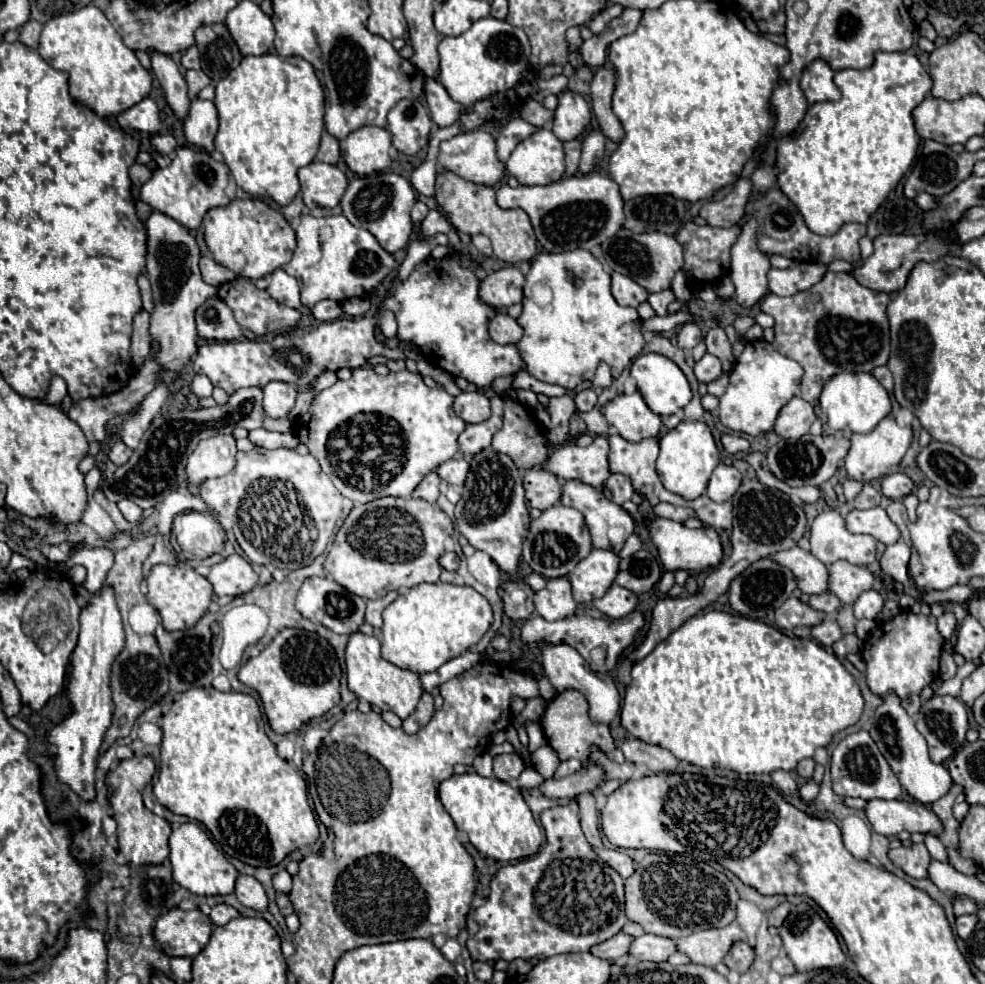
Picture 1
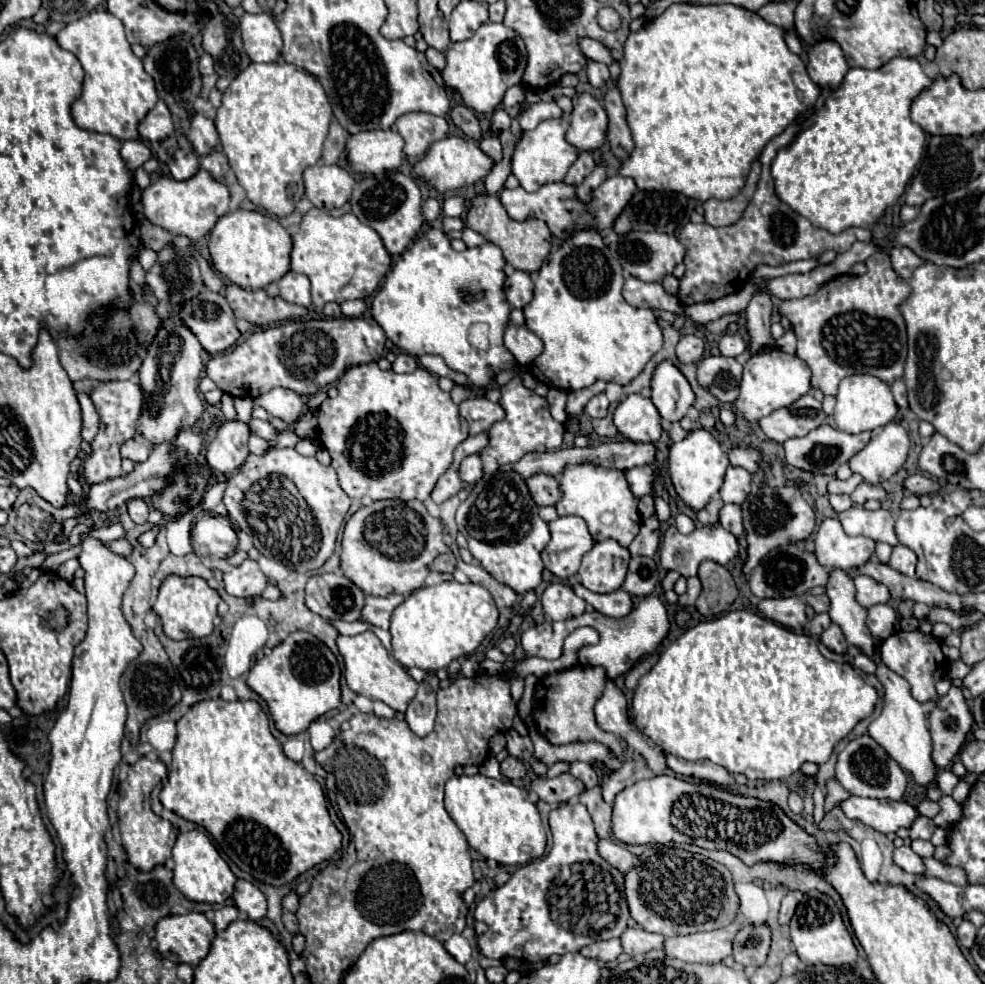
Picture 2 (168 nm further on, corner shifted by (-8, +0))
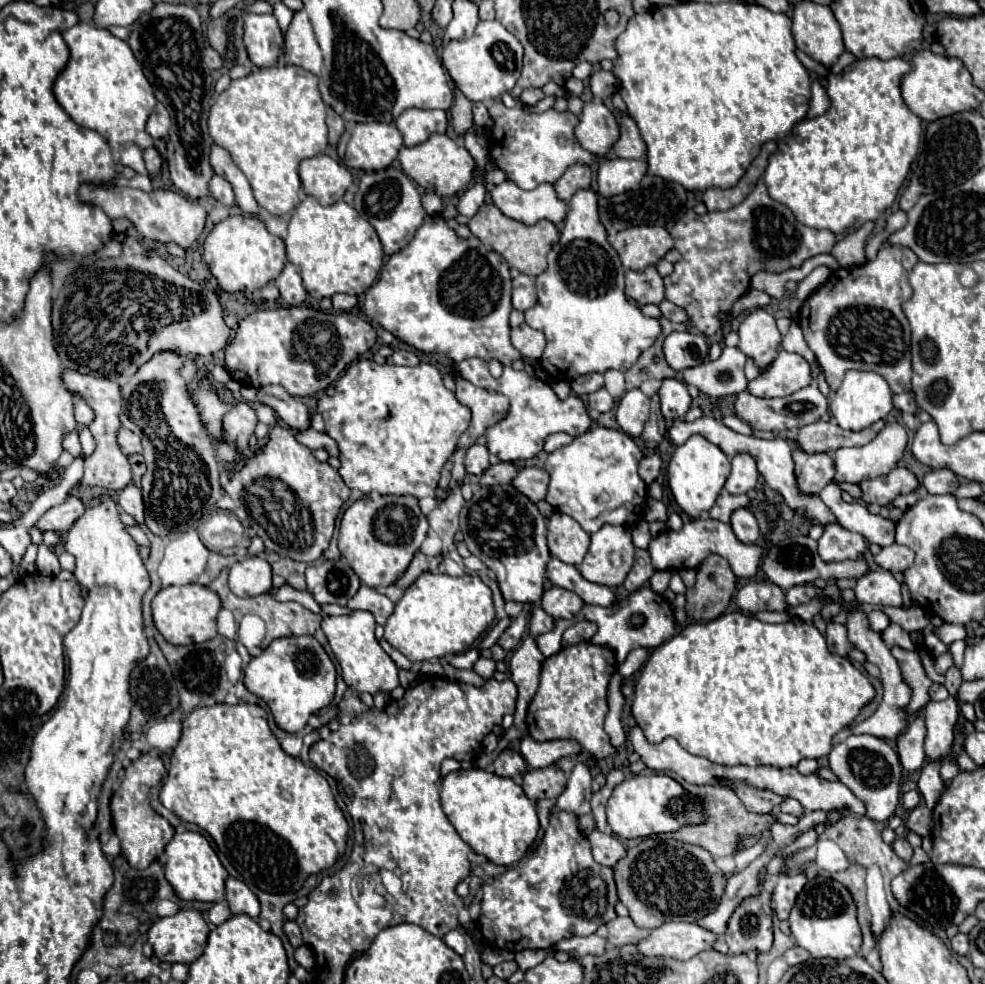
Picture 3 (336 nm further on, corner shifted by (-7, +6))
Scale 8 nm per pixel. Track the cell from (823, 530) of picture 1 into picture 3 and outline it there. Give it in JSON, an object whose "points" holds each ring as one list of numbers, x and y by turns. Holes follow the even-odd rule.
{"points":[[833,522,829,526,823,528,823,536,819,538,819,556,827,562,841,562,841,560,847,560,847,558,859,558,863,556,867,550,867,542,861,534,855,534,855,532,849,532,845,530,841,524]]}

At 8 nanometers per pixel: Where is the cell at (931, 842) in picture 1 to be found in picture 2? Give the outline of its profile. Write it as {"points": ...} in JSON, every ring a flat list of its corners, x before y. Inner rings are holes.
{"points":[[942,796,942,800,938,804,940,804,940,812,934,816,936,826,948,828,952,822,956,822,960,818,960,814,962,814,960,804,952,796]]}

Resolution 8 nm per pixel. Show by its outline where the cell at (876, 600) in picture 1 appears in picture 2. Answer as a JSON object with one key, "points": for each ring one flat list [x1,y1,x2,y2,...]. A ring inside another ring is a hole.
{"points":[[876,604,868,610,868,628,874,638,888,638,900,630,898,614,890,604]]}

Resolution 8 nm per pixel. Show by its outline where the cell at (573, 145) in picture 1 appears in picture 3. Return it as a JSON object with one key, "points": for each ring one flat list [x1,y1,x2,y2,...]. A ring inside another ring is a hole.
{"points":[[573,164,569,166,569,170,565,170,565,174,555,182,555,190,557,196,565,202,571,200,571,196,579,190,579,188,587,188,591,184,591,168,585,164]]}

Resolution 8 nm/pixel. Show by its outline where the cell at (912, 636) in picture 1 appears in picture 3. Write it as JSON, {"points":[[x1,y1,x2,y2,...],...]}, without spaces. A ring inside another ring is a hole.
{"points":[[893,646,891,654,897,658,905,682,913,688,913,700,909,704,909,714,917,714,931,700,929,688,933,682,927,676,917,650,905,650,901,646]]}

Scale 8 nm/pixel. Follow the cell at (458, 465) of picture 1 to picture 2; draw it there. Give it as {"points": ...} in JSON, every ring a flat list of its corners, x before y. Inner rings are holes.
{"points":[[472,454,472,456,466,456,460,464,460,478,468,484,474,484,476,480,482,478,482,462,480,462,480,456,478,454]]}

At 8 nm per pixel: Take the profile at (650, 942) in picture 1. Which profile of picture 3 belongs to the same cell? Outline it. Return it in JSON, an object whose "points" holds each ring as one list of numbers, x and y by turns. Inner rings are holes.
{"points":[[615,918,613,922,607,924,609,932,607,932,607,940,613,946,625,946,625,944,637,944,641,942,641,938,649,936,649,930,639,928,633,924,631,918]]}

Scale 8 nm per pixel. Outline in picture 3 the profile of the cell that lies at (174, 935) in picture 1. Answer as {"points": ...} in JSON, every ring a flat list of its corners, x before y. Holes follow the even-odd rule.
{"points":[[179,910,173,916,159,918,147,934,153,952,163,962,195,962,207,946,209,926,201,912]]}

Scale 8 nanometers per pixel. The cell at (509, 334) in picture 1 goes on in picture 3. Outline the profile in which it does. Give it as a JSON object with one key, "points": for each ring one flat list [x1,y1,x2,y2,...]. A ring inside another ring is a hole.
{"points":[[527,324,511,328,511,344,521,352,523,358,541,358,545,350,545,336]]}

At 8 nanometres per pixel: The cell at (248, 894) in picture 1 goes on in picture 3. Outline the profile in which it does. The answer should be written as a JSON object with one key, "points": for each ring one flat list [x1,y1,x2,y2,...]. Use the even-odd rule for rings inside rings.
{"points":[[237,878,227,880,227,902,233,914,247,914,251,918,259,916,259,900,249,890,249,886]]}

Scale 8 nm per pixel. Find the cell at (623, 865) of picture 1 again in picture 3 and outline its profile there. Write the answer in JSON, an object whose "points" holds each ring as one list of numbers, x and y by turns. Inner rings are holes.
{"points":[[593,830,587,838,593,848,593,858,603,866,615,866,625,856,625,846,613,834]]}

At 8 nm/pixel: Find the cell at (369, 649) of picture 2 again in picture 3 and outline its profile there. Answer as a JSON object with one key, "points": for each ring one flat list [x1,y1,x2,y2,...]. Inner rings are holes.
{"points":[[355,610,351,616,325,616,321,628,329,640,329,646,341,666,341,676,349,688,357,692,391,692,399,686,399,668,397,664,385,654,375,638,375,620,371,612]]}

